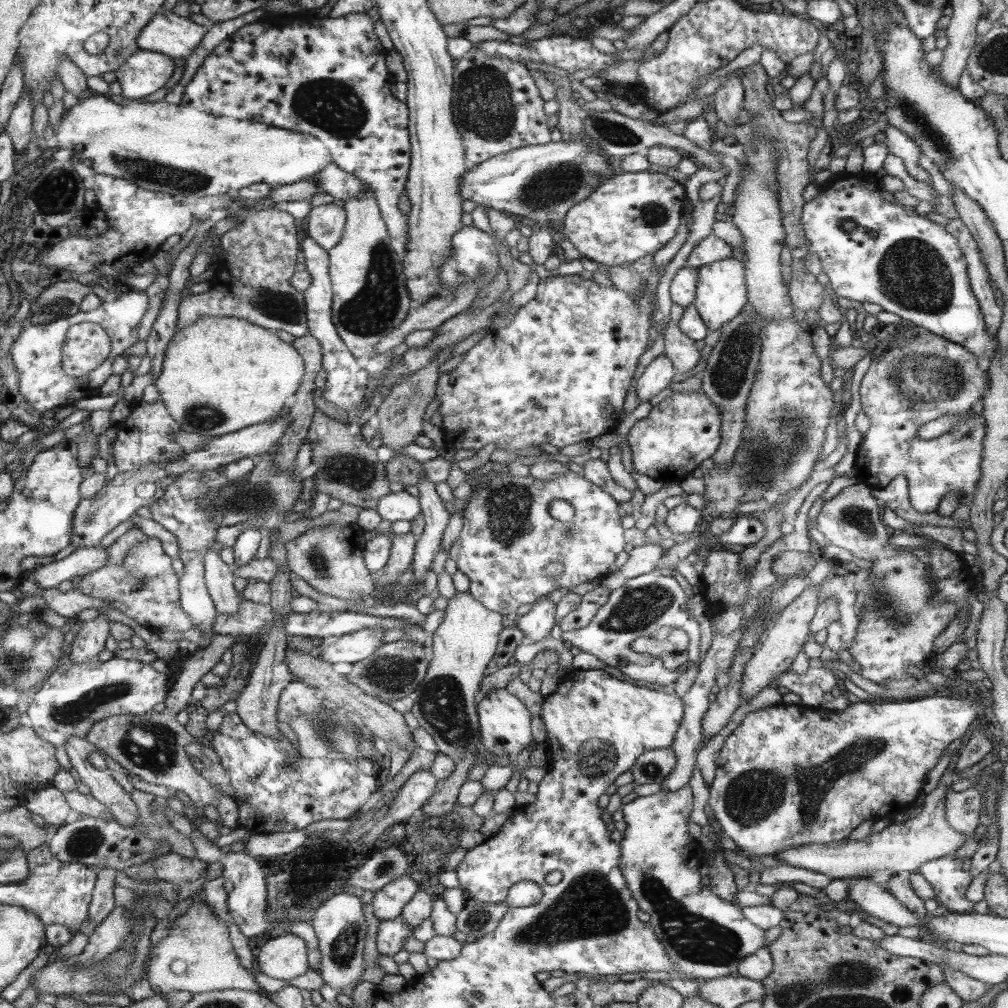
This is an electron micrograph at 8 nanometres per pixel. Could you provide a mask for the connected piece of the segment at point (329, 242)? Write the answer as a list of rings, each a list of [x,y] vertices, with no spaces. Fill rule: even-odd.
[[[334,203],[314,206],[305,220],[305,233],[324,250],[334,248],[345,231],[346,213],[342,206]]]

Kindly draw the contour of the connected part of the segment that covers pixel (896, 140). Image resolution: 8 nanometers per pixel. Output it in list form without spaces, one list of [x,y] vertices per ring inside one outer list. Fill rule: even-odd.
[[[890,124],[886,126],[885,136],[889,152],[902,158],[908,174],[920,182],[927,182],[930,179],[930,174],[918,164],[918,159],[923,154],[914,139],[906,134],[906,131],[892,127]]]

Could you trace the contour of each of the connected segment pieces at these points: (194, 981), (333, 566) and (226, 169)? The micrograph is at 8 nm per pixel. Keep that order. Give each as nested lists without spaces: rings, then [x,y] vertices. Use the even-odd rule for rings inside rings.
[[[197,897],[184,916],[174,920],[170,933],[152,948],[152,961],[148,966],[148,982],[154,992],[182,990],[192,995],[222,990],[244,990],[262,995],[256,984],[256,974],[242,965],[232,948],[228,922],[213,914],[213,910]],[[172,962],[186,962],[183,974],[172,972]]]
[[[355,522],[334,528],[334,526],[310,526],[304,534],[296,536],[286,543],[287,566],[301,580],[313,586],[320,594],[332,595],[342,599],[358,599],[375,589],[374,572],[370,572],[364,563],[363,556],[366,541],[364,530]]]
[[[92,95],[67,108],[58,122],[53,149],[69,150],[74,161],[84,162],[95,174],[124,178],[146,190],[164,192],[172,196],[207,197],[226,195],[264,182],[270,186],[294,184],[319,173],[332,161],[331,151],[318,138],[302,134],[300,130],[286,130],[232,117],[208,114],[188,105],[166,101],[123,105],[112,102],[107,95]]]

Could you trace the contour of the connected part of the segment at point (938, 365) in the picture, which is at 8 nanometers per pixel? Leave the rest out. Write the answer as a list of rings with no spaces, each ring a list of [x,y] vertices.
[[[918,325],[902,332],[904,333],[894,334],[892,345],[888,349],[880,346],[874,353],[860,384],[861,410],[870,418],[871,426],[856,452],[855,470],[858,481],[871,488],[882,489],[896,476],[903,476],[907,479],[908,501],[917,512],[934,513],[944,496],[950,492],[956,494],[959,506],[970,507],[981,480],[983,441],[986,435],[982,413],[978,410],[976,417],[955,424],[949,432],[933,440],[919,440],[916,434],[919,433],[920,426],[936,421],[938,417],[948,414],[958,416],[979,407],[990,386],[990,375],[975,354],[947,338]]]

